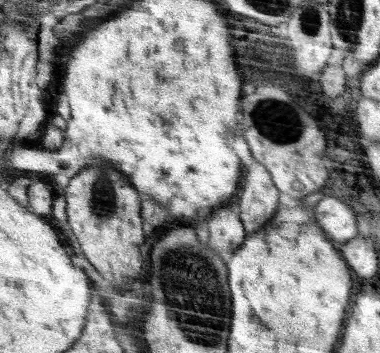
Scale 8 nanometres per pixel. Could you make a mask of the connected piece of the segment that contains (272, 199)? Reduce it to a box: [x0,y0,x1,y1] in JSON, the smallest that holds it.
[239,156,280,236]

